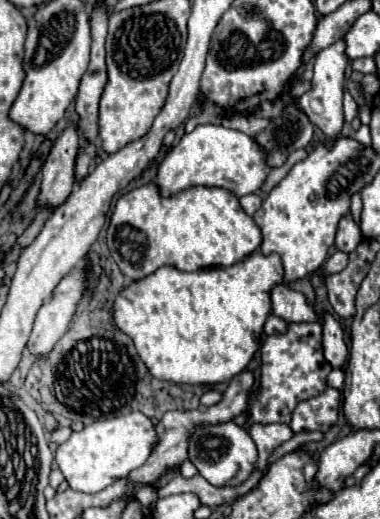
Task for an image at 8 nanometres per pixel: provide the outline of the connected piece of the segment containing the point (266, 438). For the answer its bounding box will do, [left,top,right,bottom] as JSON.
[248,423,294,475]

